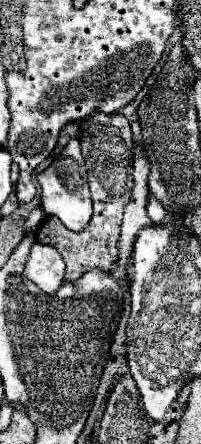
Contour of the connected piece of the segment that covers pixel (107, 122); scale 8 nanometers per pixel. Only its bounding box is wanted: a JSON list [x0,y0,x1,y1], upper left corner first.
[36,112,134,282]

